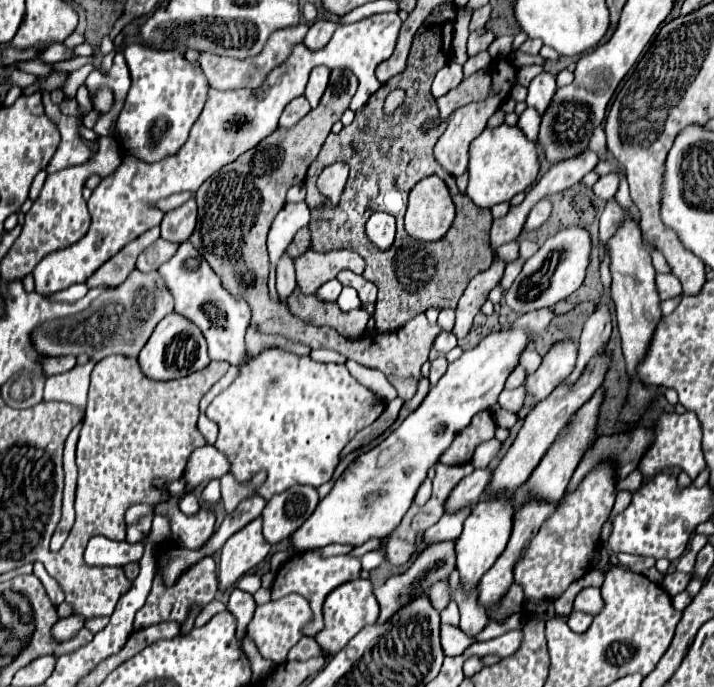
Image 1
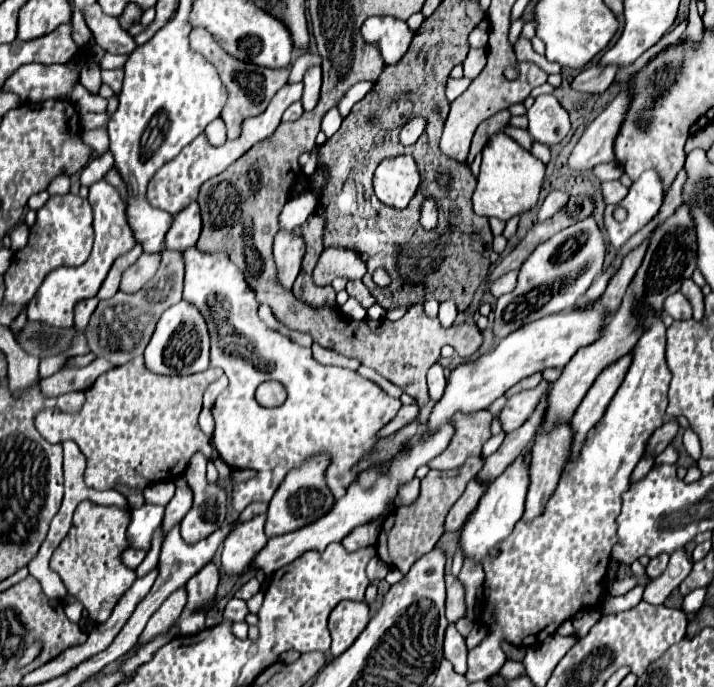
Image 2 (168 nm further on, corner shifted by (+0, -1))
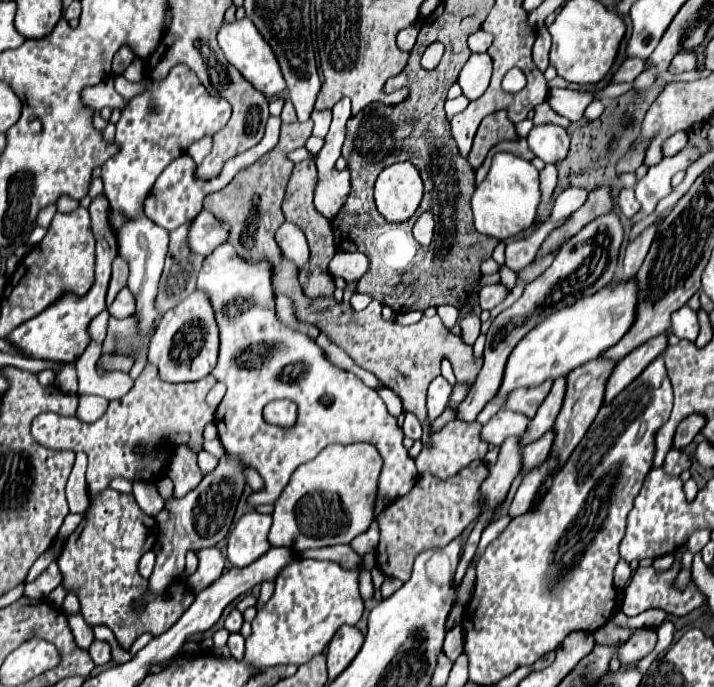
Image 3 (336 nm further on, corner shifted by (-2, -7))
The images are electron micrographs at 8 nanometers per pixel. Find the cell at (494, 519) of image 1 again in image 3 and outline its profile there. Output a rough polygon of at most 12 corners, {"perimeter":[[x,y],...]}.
{"perimeter":[[546,432],[522,452],[520,472],[528,474],[548,458],[554,434]]}

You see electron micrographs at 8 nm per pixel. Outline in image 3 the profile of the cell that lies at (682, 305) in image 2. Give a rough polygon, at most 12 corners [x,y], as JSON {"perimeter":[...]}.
{"perimeter":[[690,306],[672,312],[672,332],[696,340],[698,320]]}

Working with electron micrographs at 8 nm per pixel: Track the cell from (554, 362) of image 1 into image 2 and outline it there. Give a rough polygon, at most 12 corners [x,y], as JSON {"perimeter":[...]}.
{"perimeter":[[550,382],[508,398],[498,414],[504,432],[520,428]]}

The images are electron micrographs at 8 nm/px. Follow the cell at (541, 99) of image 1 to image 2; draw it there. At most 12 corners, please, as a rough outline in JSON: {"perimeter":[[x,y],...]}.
{"perimeter":[[538,96],[528,132],[546,146],[570,130],[568,112],[554,96]]}

